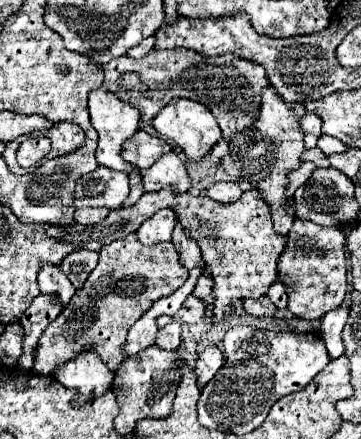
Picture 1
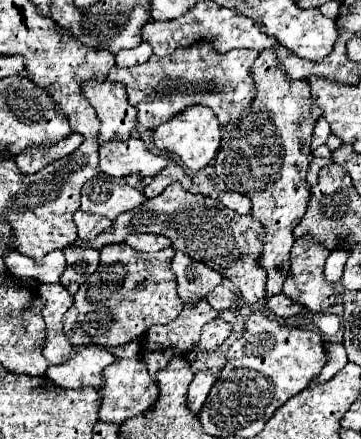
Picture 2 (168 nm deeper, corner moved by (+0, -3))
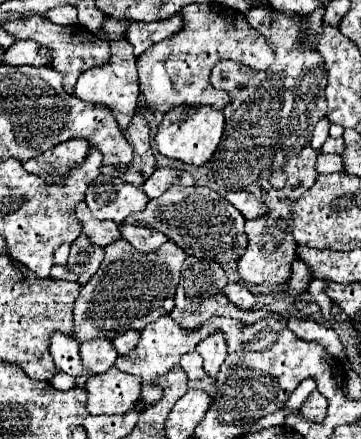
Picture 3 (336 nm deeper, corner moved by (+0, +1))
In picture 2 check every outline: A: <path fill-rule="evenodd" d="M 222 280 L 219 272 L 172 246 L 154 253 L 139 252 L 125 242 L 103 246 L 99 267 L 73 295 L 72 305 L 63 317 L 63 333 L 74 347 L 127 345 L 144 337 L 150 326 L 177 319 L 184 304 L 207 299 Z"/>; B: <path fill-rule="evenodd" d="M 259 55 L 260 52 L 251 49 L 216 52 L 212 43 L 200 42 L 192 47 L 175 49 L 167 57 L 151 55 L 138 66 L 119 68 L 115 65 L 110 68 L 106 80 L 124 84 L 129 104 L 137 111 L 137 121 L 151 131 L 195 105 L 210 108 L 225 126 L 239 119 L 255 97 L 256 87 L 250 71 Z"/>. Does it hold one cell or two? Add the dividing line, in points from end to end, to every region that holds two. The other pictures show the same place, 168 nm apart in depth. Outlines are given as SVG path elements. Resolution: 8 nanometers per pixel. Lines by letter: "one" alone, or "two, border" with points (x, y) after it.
A: two, border (176, 251), (170, 266), (176, 280), (178, 297), (183, 304)
B: one

